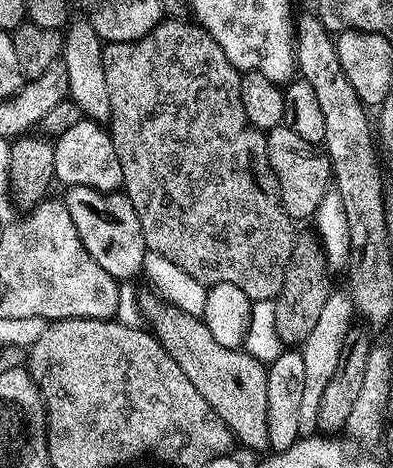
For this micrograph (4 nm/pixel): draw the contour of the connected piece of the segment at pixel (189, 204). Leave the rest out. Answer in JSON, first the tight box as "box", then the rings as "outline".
{"box":[103,18,297,302],"outline":[[[164,18],[145,37],[124,43],[107,43],[103,48],[103,64],[105,81],[109,84],[109,130],[119,162],[121,187],[133,209],[137,209],[137,221],[141,221],[141,233],[147,242],[148,251],[156,251],[162,257],[168,258],[178,269],[183,269],[207,287],[216,287],[222,283],[237,285],[237,289],[241,289],[245,297],[254,302],[278,299],[287,266],[293,257],[297,223],[289,217],[289,213],[285,213],[281,205],[279,182],[269,165],[267,136],[258,131],[245,115],[245,105],[241,103],[241,73],[231,64],[229,57],[225,57],[225,49],[221,49],[221,45],[217,45],[217,41],[213,41],[211,34],[200,27],[198,22]]]}

